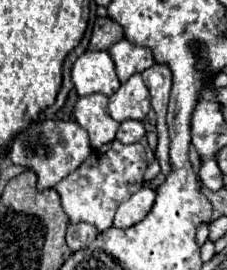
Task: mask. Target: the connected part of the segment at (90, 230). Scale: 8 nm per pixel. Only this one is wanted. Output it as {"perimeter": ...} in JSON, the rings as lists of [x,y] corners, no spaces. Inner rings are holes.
{"perimeter":[[[76,223],[76,225],[68,225],[68,233],[66,233],[66,243],[70,247],[70,251],[78,251],[88,247],[94,239],[96,239],[98,231],[96,227],[88,225],[88,223]]]}

